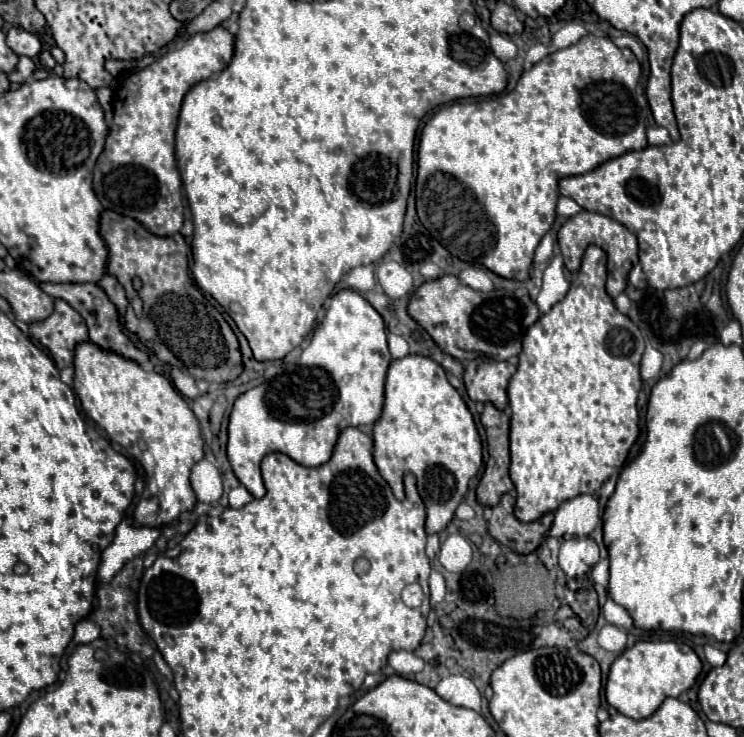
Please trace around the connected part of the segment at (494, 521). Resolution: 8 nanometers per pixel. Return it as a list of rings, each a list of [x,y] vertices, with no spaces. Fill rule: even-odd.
[[[509,493],[503,495],[499,505],[493,509],[493,517],[489,519],[489,533],[501,545],[507,545],[517,553],[531,553],[539,547],[541,535],[549,531],[553,515],[549,513],[545,517],[545,523],[541,521],[521,523],[515,519],[513,507],[515,507],[515,499]]]

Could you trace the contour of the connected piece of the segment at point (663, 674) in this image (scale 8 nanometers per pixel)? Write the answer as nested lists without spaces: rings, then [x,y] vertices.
[[[639,641],[613,661],[605,685],[607,703],[631,719],[647,719],[667,697],[679,697],[689,691],[695,685],[701,667],[697,653],[685,643]]]

